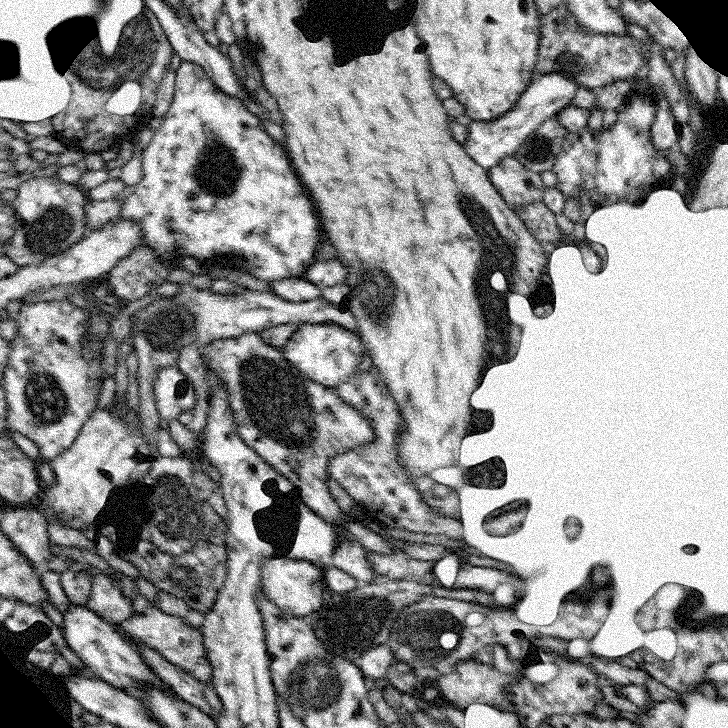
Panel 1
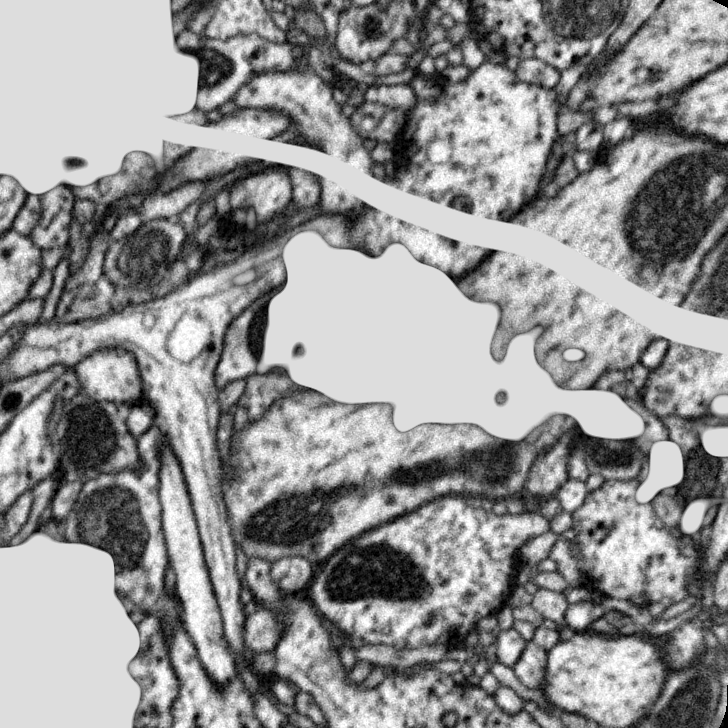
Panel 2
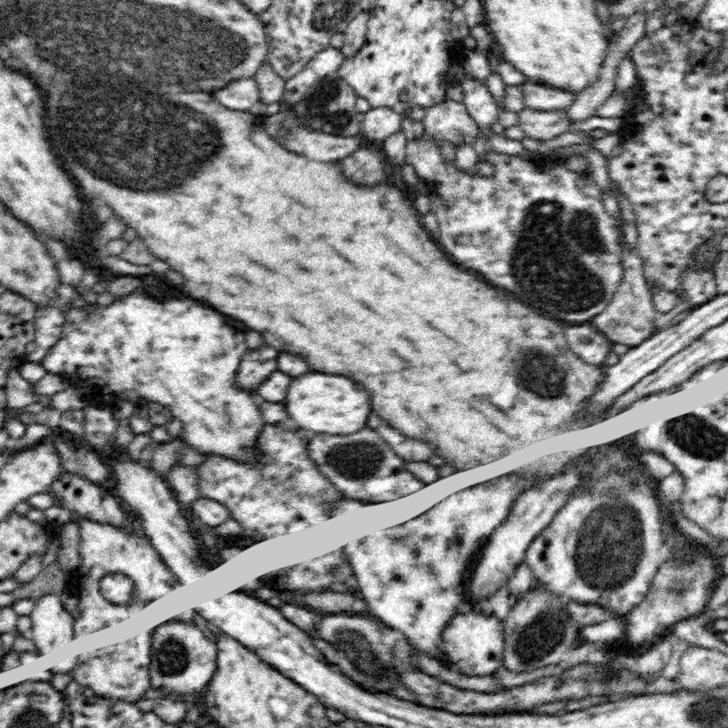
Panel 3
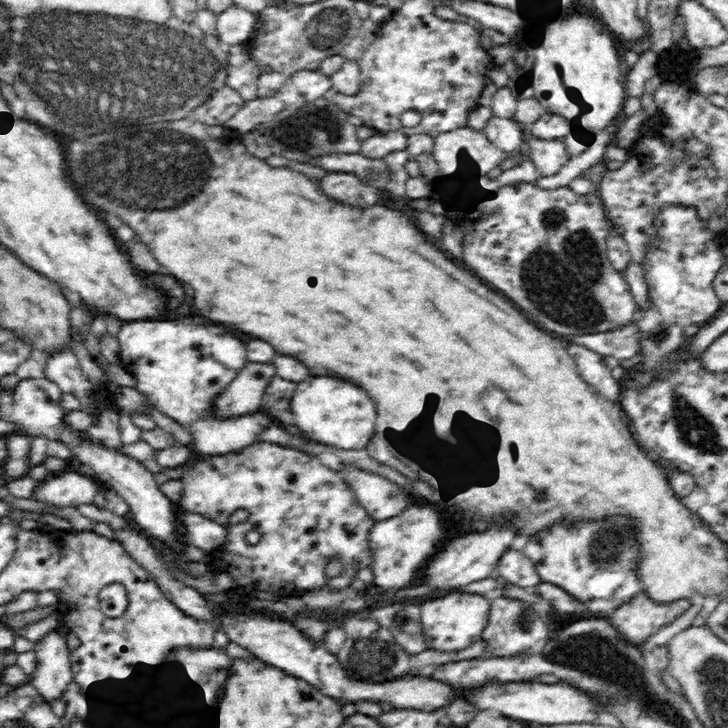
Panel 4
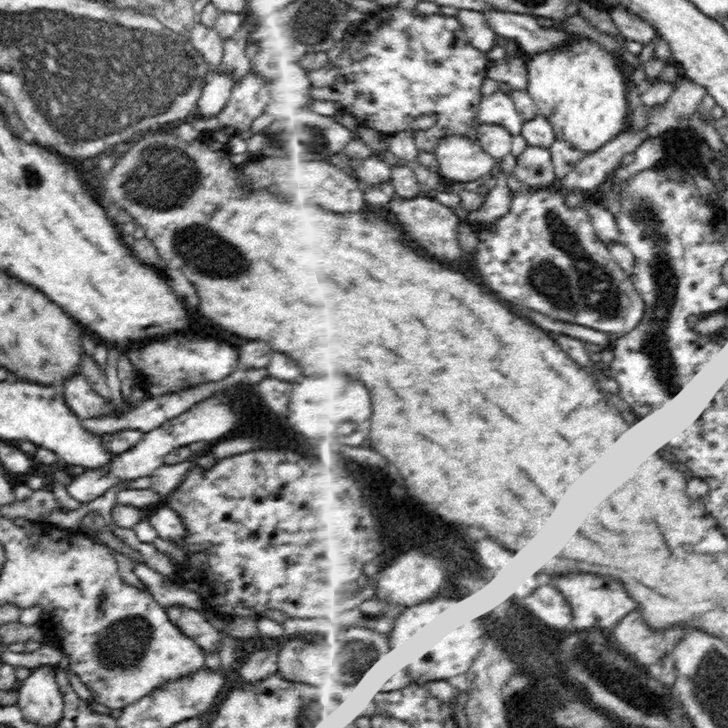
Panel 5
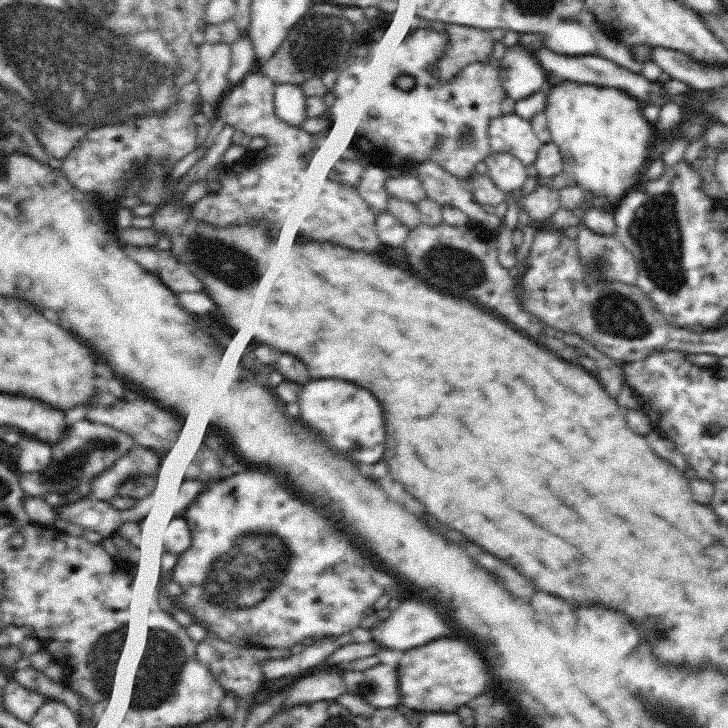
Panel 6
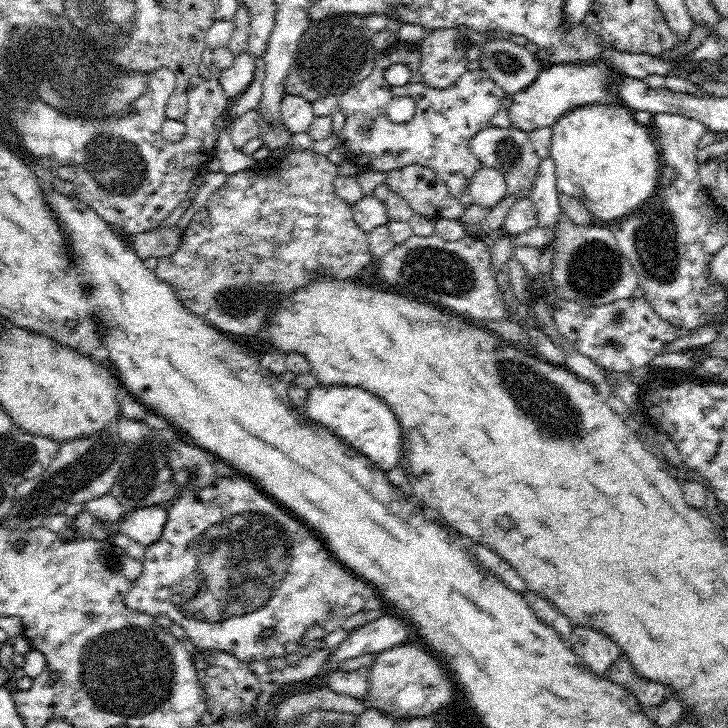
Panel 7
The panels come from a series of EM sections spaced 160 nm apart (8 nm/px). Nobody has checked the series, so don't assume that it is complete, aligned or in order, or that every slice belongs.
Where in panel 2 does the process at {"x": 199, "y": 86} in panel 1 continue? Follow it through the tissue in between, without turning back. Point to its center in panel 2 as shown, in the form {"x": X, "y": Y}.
{"x": 478, "y": 147}

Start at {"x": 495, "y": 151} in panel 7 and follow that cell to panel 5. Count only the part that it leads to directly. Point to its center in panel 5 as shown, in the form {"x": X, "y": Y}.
{"x": 499, "y": 109}

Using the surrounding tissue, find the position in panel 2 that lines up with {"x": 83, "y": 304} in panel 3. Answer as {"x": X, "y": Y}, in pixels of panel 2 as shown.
{"x": 530, "y": 118}

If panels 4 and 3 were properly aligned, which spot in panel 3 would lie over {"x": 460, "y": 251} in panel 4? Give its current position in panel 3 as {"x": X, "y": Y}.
{"x": 454, "y": 255}

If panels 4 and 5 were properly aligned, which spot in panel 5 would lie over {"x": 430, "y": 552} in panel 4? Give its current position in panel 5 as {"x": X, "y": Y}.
{"x": 420, "y": 536}

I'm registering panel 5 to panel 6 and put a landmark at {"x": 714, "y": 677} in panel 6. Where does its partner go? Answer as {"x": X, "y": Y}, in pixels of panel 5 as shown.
{"x": 697, "y": 666}

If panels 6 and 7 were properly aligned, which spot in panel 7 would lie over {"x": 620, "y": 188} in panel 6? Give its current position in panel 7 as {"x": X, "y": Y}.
{"x": 617, "y": 189}

